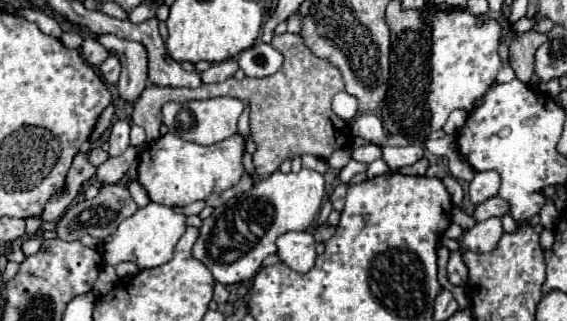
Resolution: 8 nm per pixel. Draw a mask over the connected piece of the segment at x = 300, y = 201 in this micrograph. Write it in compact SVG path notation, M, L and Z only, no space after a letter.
M301 168L301 172L297 172L297 174L295 172L283 174L281 170L275 170L267 178L259 180L251 190L247 190L241 196L231 198L227 204L215 208L213 214L207 220L203 220L203 224L199 228L199 238L197 238L195 248L193 248L193 256L211 270L211 274L217 282L221 282L225 286L237 284L237 282L247 282L249 278L253 278L259 272L261 262L269 254L275 254L277 236L291 232L291 230L303 232L311 226L311 222L319 214L323 194L325 194L325 180L319 172L309 170L309 168Z

